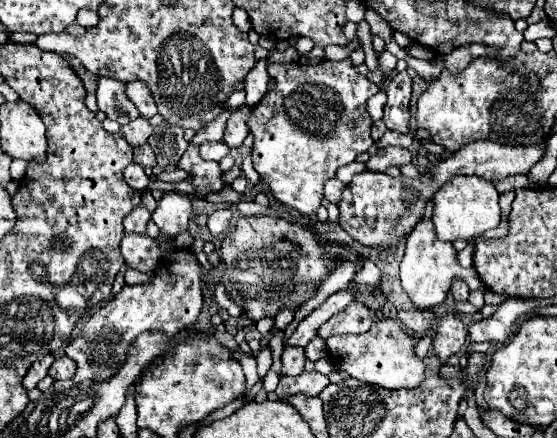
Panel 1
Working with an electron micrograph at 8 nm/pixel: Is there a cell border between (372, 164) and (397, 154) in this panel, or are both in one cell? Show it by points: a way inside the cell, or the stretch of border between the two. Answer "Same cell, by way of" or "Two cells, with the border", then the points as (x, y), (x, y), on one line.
Same cell, by way of (385, 161)

